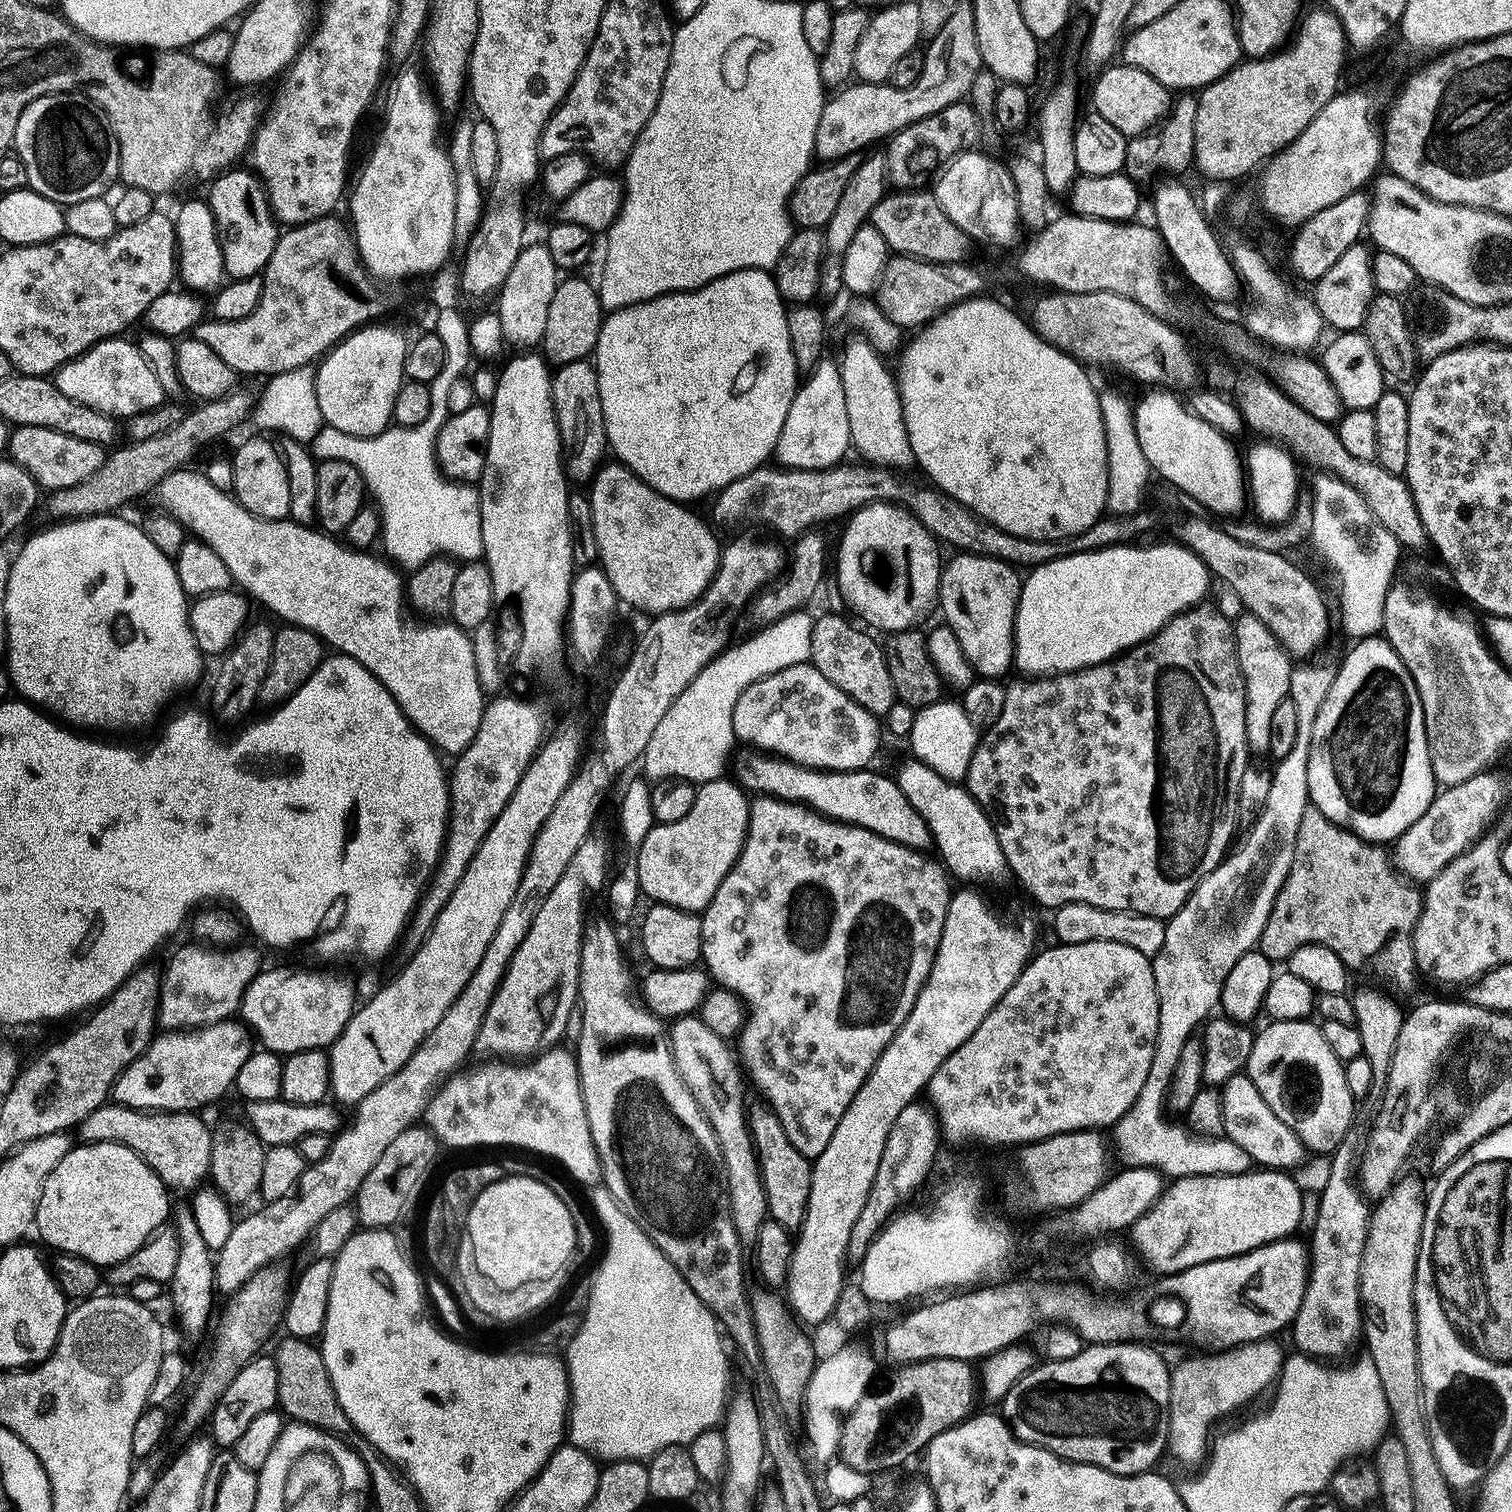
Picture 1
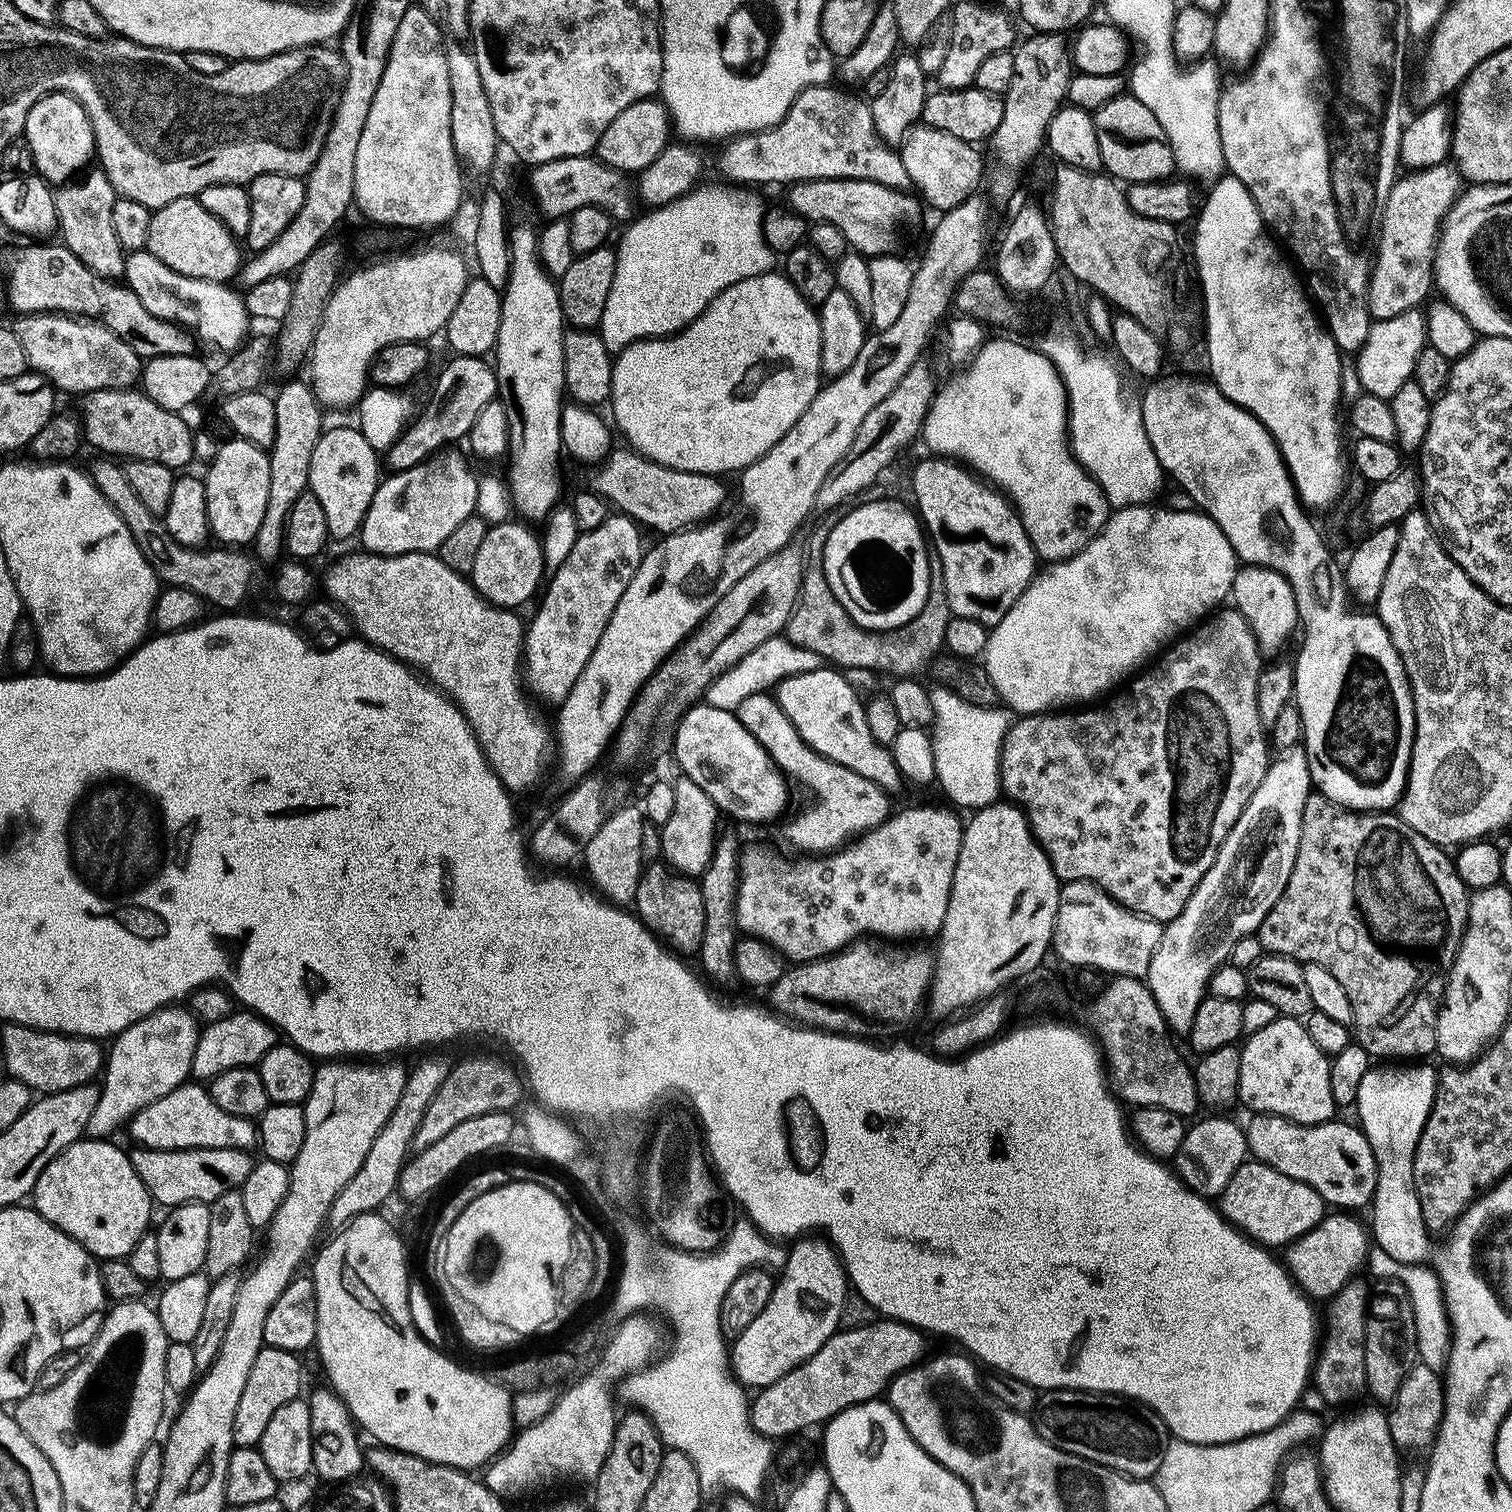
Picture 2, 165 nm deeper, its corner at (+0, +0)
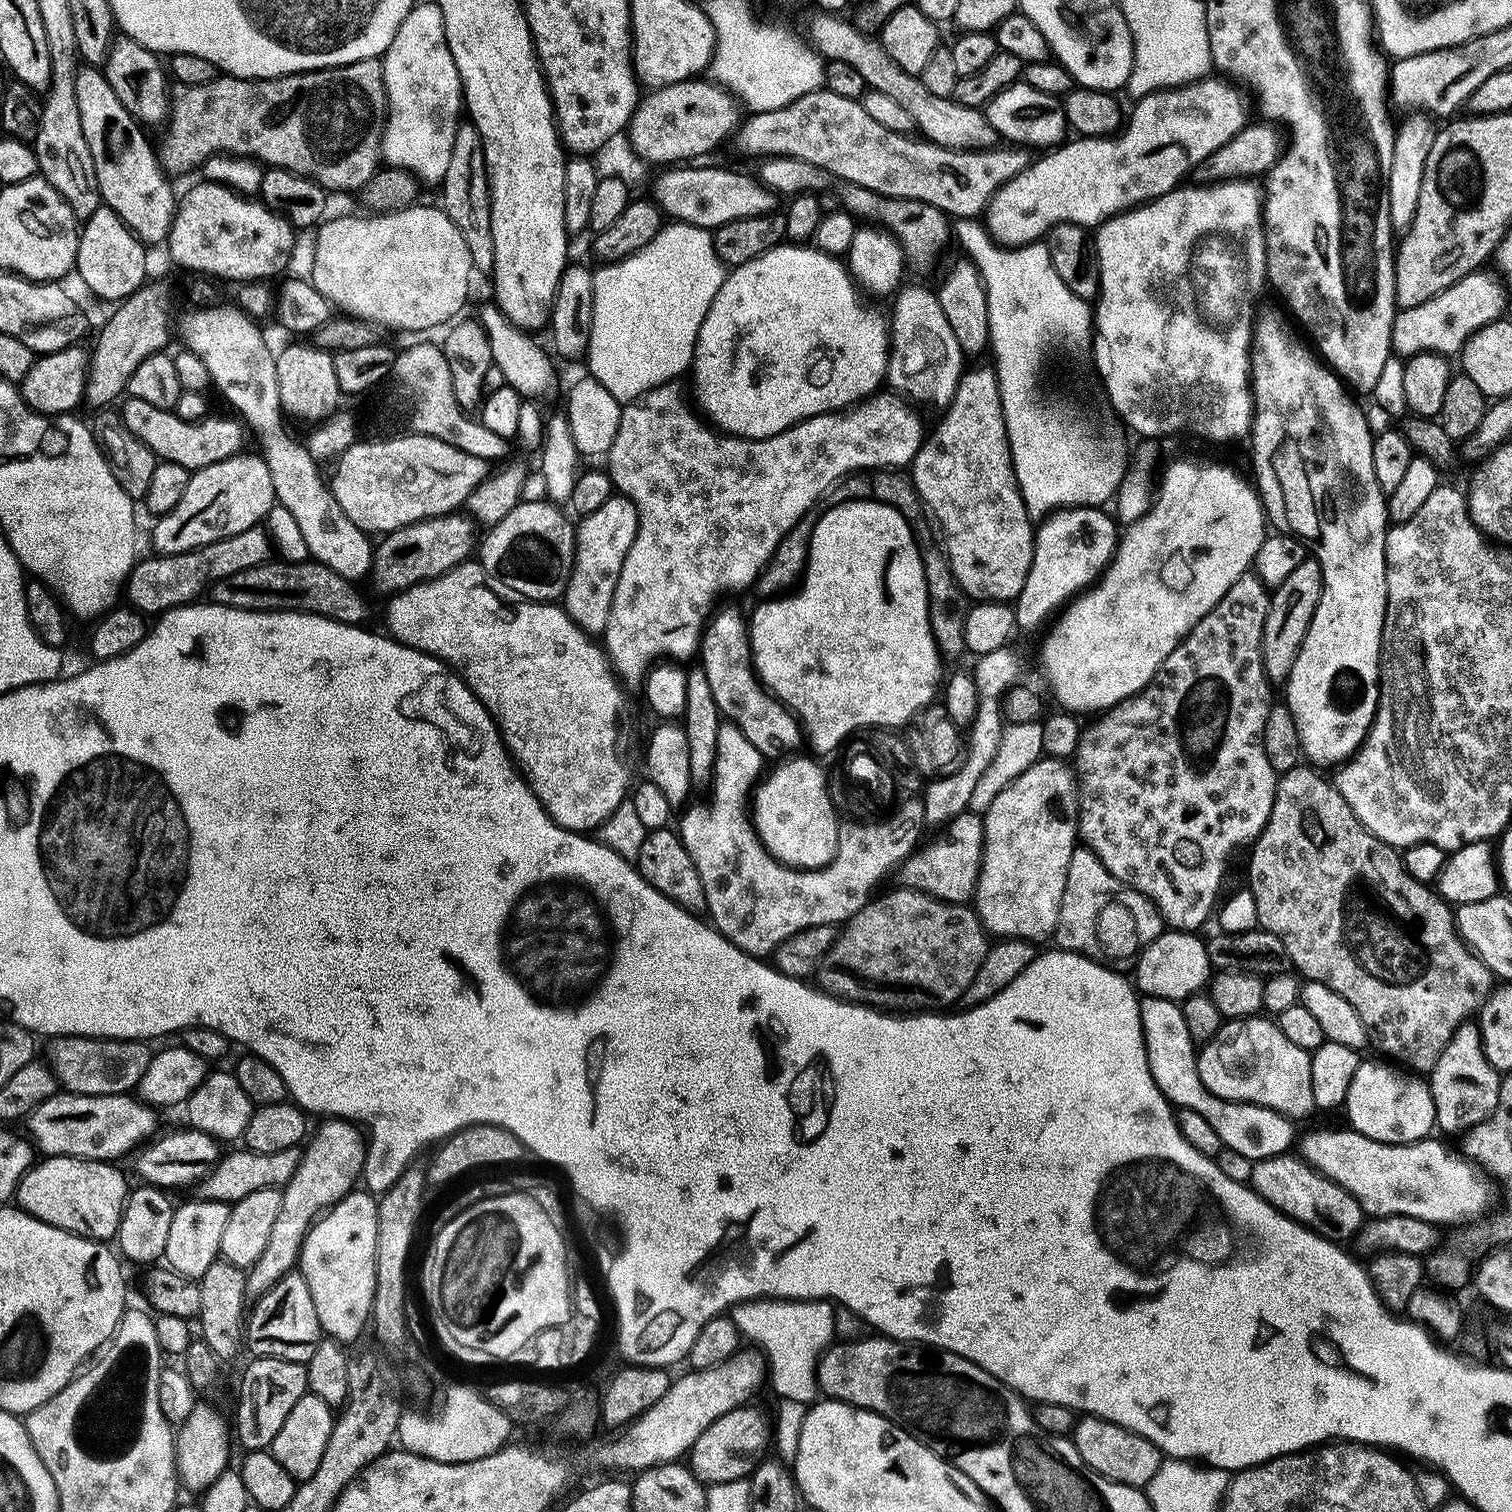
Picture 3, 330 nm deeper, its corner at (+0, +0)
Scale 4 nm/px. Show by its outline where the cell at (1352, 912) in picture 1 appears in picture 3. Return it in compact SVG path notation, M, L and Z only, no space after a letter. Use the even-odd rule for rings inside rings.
M1301 766L1283 773L1277 779L1274 810L1270 814L1270 822L1264 827L1264 833L1251 849L1252 861L1248 864L1248 872L1252 876L1257 876L1254 891L1258 902L1260 928L1274 934L1274 938L1278 938L1278 942L1286 946L1291 967L1297 968L1295 971L1305 981L1330 986L1334 994L1342 994L1342 998L1346 998L1346 1002L1350 1002L1350 1006L1358 1010L1358 1018L1362 1018L1362 1026L1366 1026L1371 1047L1373 1049L1376 1047L1379 1055L1387 1058L1392 1048L1398 1046L1398 1054L1400 1054L1400 1046L1408 1044L1408 1032L1410 1032L1408 1028L1420 1030L1422 1026L1446 1026L1446 1022L1454 1016L1458 1006L1470 1006L1470 1010L1479 1012L1486 1010L1486 1002L1490 1002L1493 987L1497 983L1496 975L1479 960L1476 953L1460 937L1458 916L1453 905L1449 904L1439 891L1415 880L1408 873L1408 867L1404 865L1403 855L1374 834L1370 834L1370 830L1366 830L1362 822L1358 822L1354 810L1350 810L1346 798L1342 798L1335 783L1331 779L1323 780L1315 771L1319 772L1315 767Z

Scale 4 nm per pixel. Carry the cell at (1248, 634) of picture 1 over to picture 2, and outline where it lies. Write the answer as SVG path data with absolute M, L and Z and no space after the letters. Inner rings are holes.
M1241 567L1234 578L1230 600L1236 603L1233 604L1235 611L1240 612L1246 622L1250 622L1250 630L1254 630L1254 638L1265 657L1279 657L1276 655L1291 642L1296 628L1298 632L1301 627L1294 590L1282 574L1272 569Z

